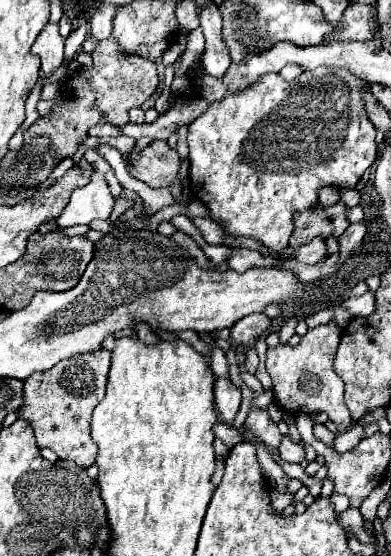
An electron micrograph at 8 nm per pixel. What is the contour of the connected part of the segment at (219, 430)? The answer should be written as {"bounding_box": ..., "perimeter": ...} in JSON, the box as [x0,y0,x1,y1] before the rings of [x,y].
{"bounding_box":[214,423,244,447],"perimeter":[[[216,423],[216,425],[214,425],[214,435],[216,435],[226,447],[234,447],[236,443],[244,441],[244,435],[242,435],[240,431],[234,431],[234,429],[230,429],[230,427],[224,427],[222,423]]]}

